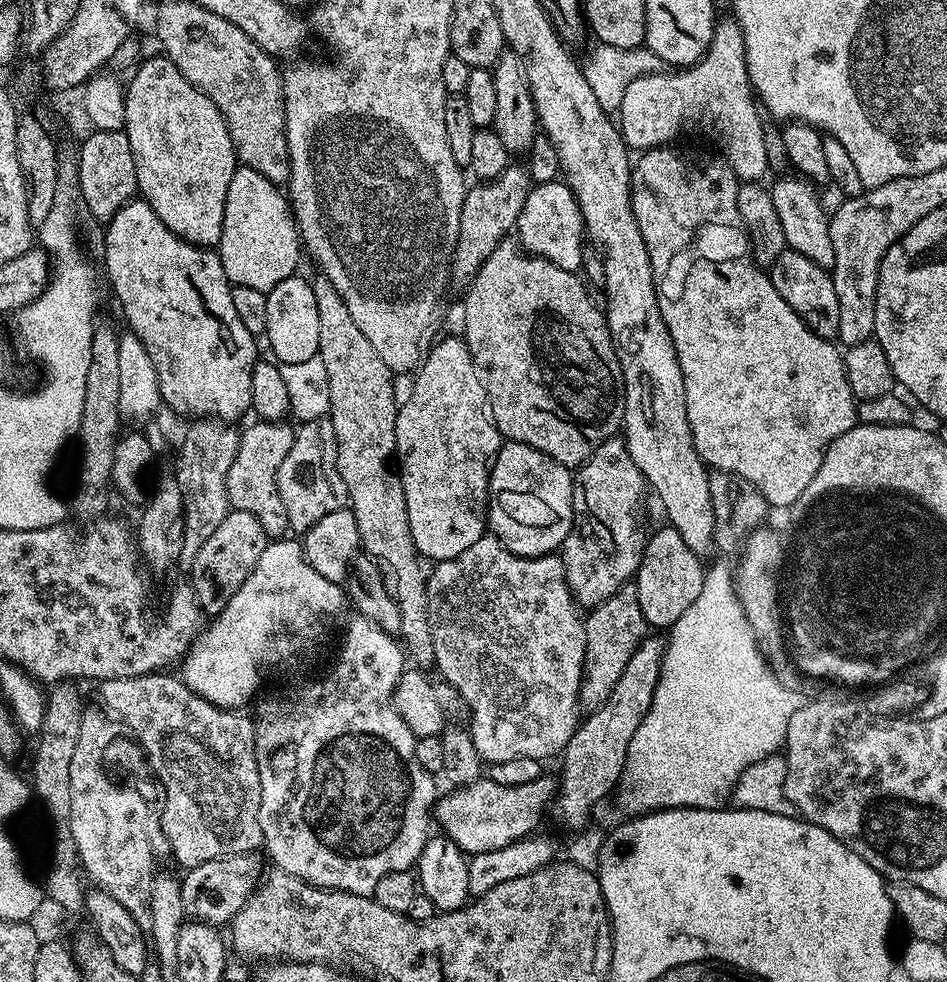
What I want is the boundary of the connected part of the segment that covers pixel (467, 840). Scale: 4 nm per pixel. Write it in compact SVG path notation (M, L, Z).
M542 774L534 778L534 782L525 782L522 786L498 786L498 782L490 778L481 778L473 784L453 787L451 791L449 796L441 795L437 799L435 823L436 820L440 823L439 831L453 840L461 852L474 857L531 837L539 829L536 827L544 811L553 807L558 795L558 780L555 775Z

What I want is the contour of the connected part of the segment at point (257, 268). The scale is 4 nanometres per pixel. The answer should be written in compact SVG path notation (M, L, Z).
M237 167L234 178L230 178L230 190L226 190L226 214L218 245L226 278L234 286L250 286L267 293L278 282L297 275L300 252L302 256L300 230L289 197L258 170Z

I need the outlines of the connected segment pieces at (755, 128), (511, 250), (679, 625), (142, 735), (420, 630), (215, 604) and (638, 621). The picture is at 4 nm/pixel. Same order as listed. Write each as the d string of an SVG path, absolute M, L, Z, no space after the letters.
M721 19L704 57L698 63L673 73L673 76L645 74L626 86L618 113L618 127L625 145L632 150L668 146L675 141L672 140L675 136L693 128L720 147L717 148L719 155L734 170L737 181L763 181L763 176L770 172L765 139L755 109L758 100L752 79L748 77L744 31L735 19Z
M505 242L497 246L494 254L490 254L490 258L486 258L486 262L482 262L478 274L472 279L471 284L467 285L468 297L464 300L462 339L468 344L474 366L480 371L480 380L488 389L488 405L501 437L505 441L513 440L519 444L530 446L534 450L542 450L542 454L554 458L570 470L579 468L584 461L589 460L594 454L594 450L598 450L598 446L602 446L602 442L613 439L621 431L624 422L622 366L608 329L607 315L602 311L601 305L599 308L592 301L592 296L588 291L590 291L589 285L577 273L562 270L562 266L554 266L550 261L543 260L540 256L525 252L519 243Z
M731 566L709 567L704 573L702 594L694 598L686 614L667 633L664 661L650 710L638 730L634 730L634 738L630 738L619 789L620 804L628 814L659 812L661 808L723 808L736 788L737 808L797 815L794 802L786 798L787 759L772 755L783 749L790 718L800 708L802 697L768 669L759 647L736 594Z
M153 674L151 676L135 676L125 680L105 680L99 685L100 700L105 709L121 725L128 724L130 731L136 735L135 743L141 753L146 757L152 775L156 777L162 789L162 807L160 812L160 828L172 847L172 856L181 864L181 869L187 870L198 866L202 862L221 860L227 856L240 856L244 852L255 852L263 845L262 826L260 825L260 803L262 802L262 782L258 774L258 762L256 761L256 725L251 715L243 716L245 713L231 708L219 708L211 704L206 698L202 698L197 692L192 692L183 679L176 680L172 674Z
M316 274L310 283L314 300L318 302L318 355L326 366L330 386L328 416L336 439L336 469L348 487L348 504L358 522L360 548L375 560L378 570L382 570L382 582L386 582L386 590L390 590L390 598L398 602L398 614L402 614L402 630L398 636L407 659L415 667L428 670L436 659L428 617L426 568L420 565L422 560L410 534L406 494L393 464L398 411L394 374L386 362L378 358L366 334L358 330L342 294L334 290L330 281Z
M230 510L226 518L222 518L218 530L214 530L214 534L206 538L202 550L198 550L198 558L194 558L194 566L190 570L192 593L200 603L200 611L205 617L215 618L222 610L226 610L226 602L238 594L238 586L246 582L268 543L270 538L254 514Z
M635 583L623 584L606 602L591 609L584 620L586 634L586 658L584 659L584 676L580 680L578 704L581 709L591 710L602 706L614 686L618 686L618 678L622 678L622 670L626 670L626 662L638 650L638 646L649 635L650 625L642 614L642 606L638 606L638 594Z

